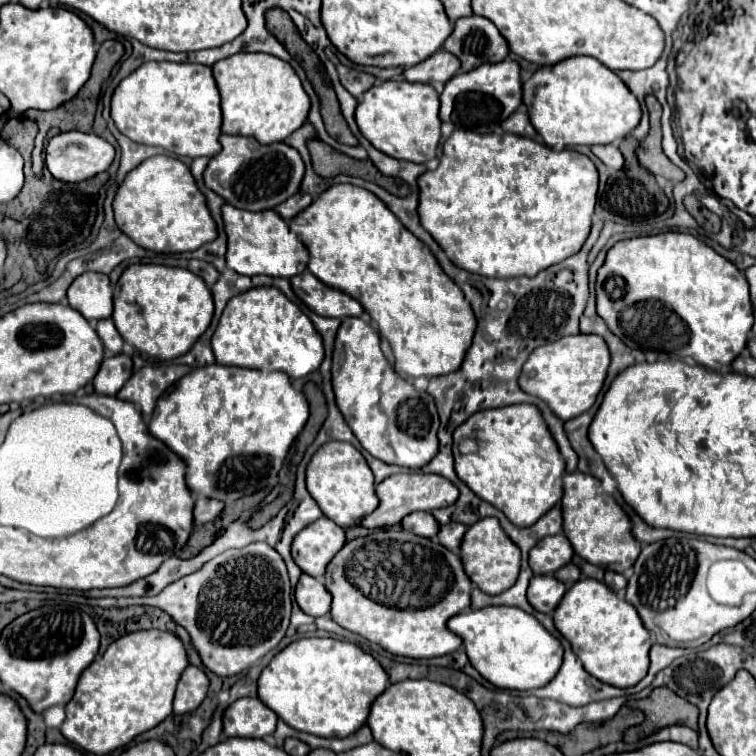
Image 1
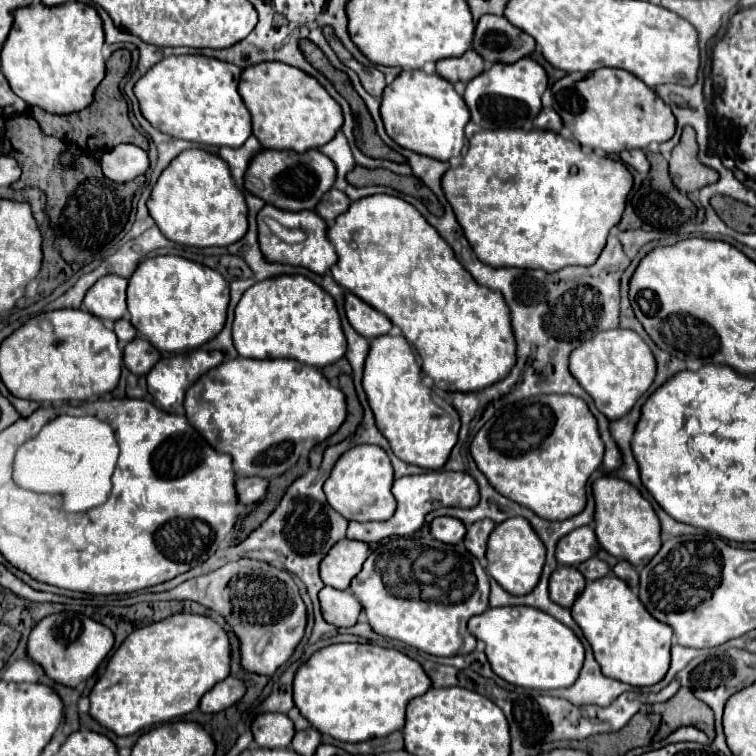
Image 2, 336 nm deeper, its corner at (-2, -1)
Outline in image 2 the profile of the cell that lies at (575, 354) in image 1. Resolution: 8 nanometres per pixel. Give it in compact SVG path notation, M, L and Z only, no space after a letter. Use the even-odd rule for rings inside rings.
M614 328L594 334L590 340L582 342L576 350L572 350L568 370L578 380L578 384L590 394L594 406L608 420L616 420L624 416L636 404L636 400L650 388L656 374L656 362L648 344L636 332Z

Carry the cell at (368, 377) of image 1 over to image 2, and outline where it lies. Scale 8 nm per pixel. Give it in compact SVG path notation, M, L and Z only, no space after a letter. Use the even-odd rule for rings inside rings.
M384 334L370 340L362 388L370 410L374 412L376 428L384 434L392 452L400 460L426 470L440 470L446 464L450 450L458 440L460 416L448 400L422 384L420 368L404 336Z

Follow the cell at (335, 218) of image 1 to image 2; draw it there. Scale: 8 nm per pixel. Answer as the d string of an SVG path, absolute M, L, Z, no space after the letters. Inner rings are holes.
M390 194L364 196L336 218L328 228L328 240L338 254L338 262L330 268L336 284L368 302L402 330L404 338L422 358L422 372L430 376L438 388L446 392L470 392L486 388L506 376L516 358L516 348L504 298L476 284L460 262L454 260L452 248L448 248L412 204Z

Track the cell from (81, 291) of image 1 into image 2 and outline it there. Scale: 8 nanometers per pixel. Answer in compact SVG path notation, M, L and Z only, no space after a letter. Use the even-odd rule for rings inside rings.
M106 274L102 276L84 296L84 308L98 316L100 320L120 320L126 316L126 284L128 280L122 278L122 276L116 276L116 274Z

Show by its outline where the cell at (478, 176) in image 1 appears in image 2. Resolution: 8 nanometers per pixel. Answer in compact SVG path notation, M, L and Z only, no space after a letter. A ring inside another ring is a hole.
M482 130L476 132L470 138L470 146L466 156L462 158L458 168L450 168L444 176L442 176L442 190L446 200L450 202L458 224L464 230L464 236L470 240L472 250L476 252L476 256L492 266L492 268L500 268L500 266L516 266L516 268L542 268L546 272L556 272L564 266L590 266L596 262L596 258L600 256L604 244L606 244L606 236L610 232L612 226L616 226L620 222L620 216L624 212L626 206L626 196L632 188L632 174L626 170L626 166L618 160L610 160L606 156L596 156L596 154L584 154L580 150L580 146L572 140L562 138L556 132L546 132L546 130Z

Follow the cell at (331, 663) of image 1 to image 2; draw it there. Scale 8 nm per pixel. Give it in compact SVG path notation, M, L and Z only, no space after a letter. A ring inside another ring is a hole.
M332 644L316 650L294 674L292 692L300 714L320 732L342 742L388 736L404 726L408 700L424 694L430 678L406 654L376 644Z

